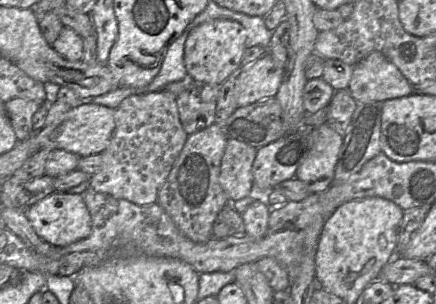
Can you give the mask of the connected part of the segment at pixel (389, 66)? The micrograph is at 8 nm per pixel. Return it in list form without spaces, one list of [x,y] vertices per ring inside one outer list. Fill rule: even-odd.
[[[372,52],[353,66],[348,90],[357,103],[368,103],[411,95],[415,87],[382,53]]]

